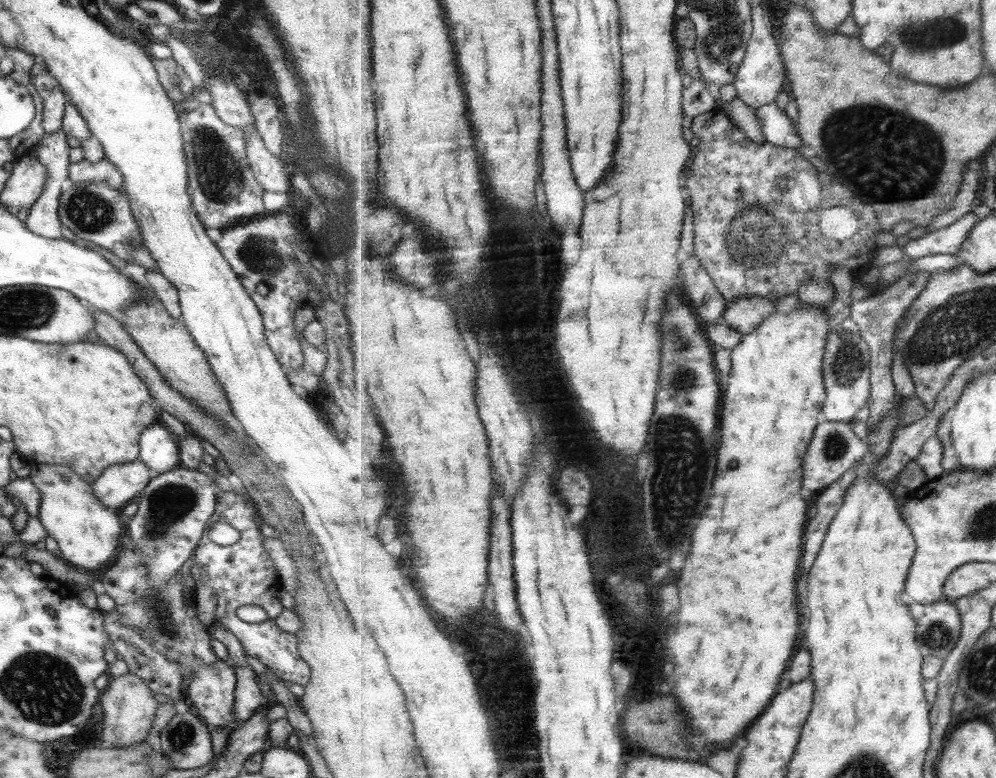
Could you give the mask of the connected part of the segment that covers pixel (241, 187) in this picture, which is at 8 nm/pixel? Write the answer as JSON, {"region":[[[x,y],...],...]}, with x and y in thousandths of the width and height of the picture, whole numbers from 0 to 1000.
{"region":[[[210,134],[179,145],[187,203],[189,251],[204,293],[230,294],[250,280],[267,275],[262,260],[265,242],[256,231],[247,202],[247,177],[239,165],[228,162]]]}

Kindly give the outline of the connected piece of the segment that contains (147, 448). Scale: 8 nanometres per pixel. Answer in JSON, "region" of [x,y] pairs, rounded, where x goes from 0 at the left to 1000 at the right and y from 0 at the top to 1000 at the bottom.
{"region":[[[156,541],[140,557],[138,590],[150,604],[161,608],[178,602],[181,596],[178,567],[163,542]]]}

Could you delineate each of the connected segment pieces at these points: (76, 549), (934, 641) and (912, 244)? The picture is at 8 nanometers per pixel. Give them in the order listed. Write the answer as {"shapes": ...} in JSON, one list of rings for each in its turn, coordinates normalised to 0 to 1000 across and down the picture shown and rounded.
{"shapes":[[[[32,596],[28,616],[39,629],[38,668],[42,674],[46,686],[57,698],[59,717],[84,735],[103,730],[111,717],[115,716],[115,707],[119,702],[119,692],[123,688],[121,674],[117,668],[115,658],[110,652],[104,652],[93,635],[92,625],[75,609],[67,598]]],[[[912,770],[922,802],[922,829],[928,844],[950,847],[966,814],[966,794],[958,772],[925,776]]],[[[975,272],[955,290],[931,299],[921,308],[914,308],[908,316],[908,328],[917,334],[939,326],[962,328],[967,311],[971,308],[975,294],[979,293],[982,283],[983,279]]]]}

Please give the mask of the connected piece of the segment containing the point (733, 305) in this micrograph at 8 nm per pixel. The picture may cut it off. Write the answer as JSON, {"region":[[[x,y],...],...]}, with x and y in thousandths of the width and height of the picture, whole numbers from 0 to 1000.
{"region":[[[746,380],[746,383],[740,383],[738,388],[732,388],[726,411],[744,429],[749,431],[762,422],[770,406],[780,398],[779,391],[770,383]]]}

